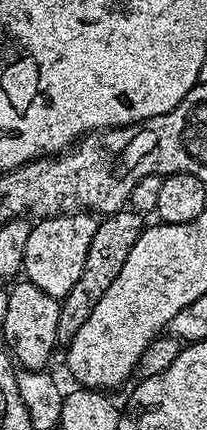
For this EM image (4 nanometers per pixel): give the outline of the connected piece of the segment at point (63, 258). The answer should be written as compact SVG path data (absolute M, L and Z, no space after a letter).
M91 212L59 214L53 218L39 219L33 225L30 236L26 236L23 277L42 288L46 296L63 300L70 288L74 288L78 276L82 276L86 252L90 252L90 240L94 240L94 232L98 232L98 218Z

